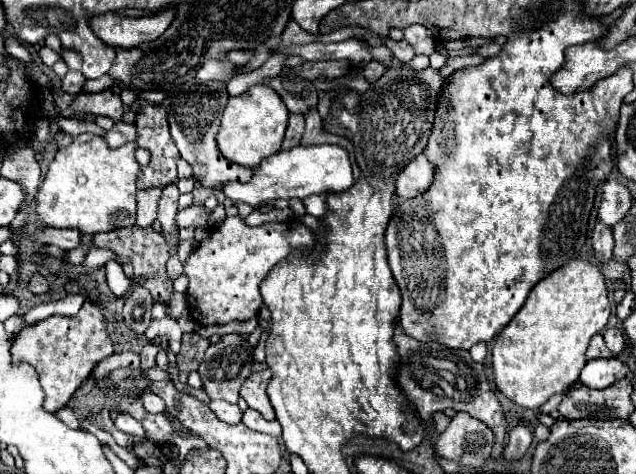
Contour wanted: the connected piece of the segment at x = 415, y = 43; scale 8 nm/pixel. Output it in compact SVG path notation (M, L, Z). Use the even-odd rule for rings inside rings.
M413 24L413 26L407 26L403 32L405 32L405 40L411 44L416 55L429 56L431 52L435 52L433 32L429 32L425 26Z

